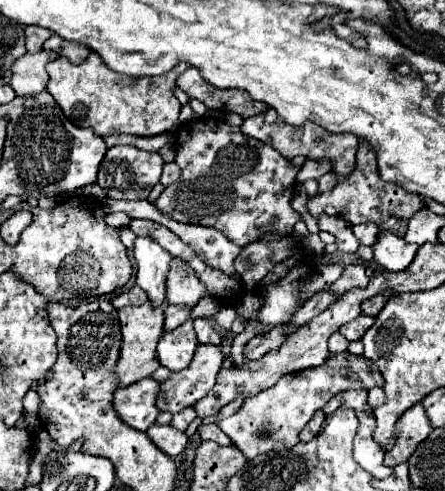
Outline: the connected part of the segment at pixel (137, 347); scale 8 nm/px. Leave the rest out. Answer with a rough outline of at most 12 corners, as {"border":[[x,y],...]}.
{"border":[[152,302],[118,310],[122,388],[160,368],[164,310]]}

